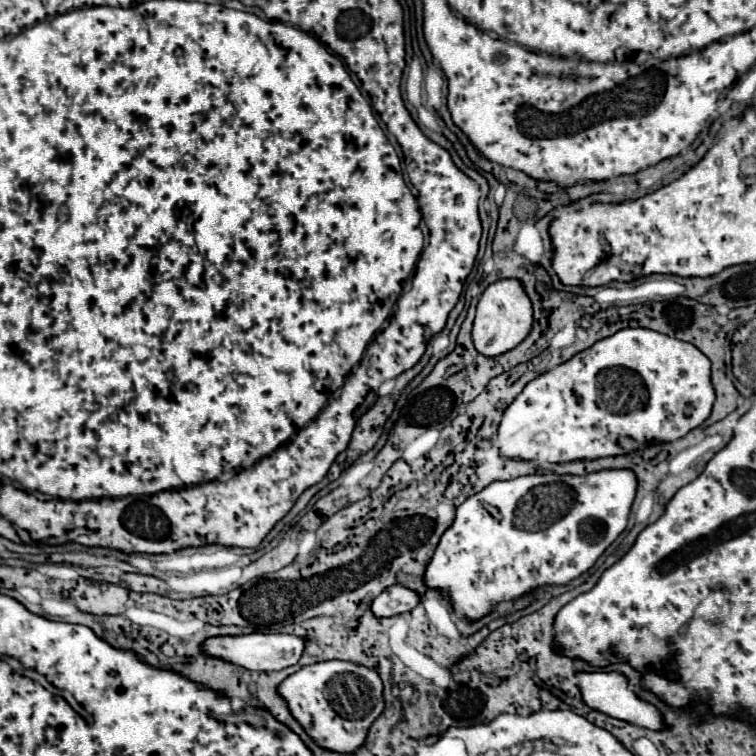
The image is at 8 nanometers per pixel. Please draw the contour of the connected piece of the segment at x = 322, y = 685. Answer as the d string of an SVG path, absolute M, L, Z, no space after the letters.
M339 659L301 667L279 685L279 693L287 701L293 717L315 739L315 743L323 749L339 753L355 753L363 745L371 723L385 709L383 681L377 675L377 669Z

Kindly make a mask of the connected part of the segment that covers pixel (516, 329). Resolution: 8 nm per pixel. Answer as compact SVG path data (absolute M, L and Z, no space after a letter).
M517 279L495 281L483 291L477 303L477 313L471 329L473 345L481 355L497 357L517 347L517 343L521 343L525 335L529 335L531 323L533 323L533 309L531 309L529 297L523 291L523 285Z

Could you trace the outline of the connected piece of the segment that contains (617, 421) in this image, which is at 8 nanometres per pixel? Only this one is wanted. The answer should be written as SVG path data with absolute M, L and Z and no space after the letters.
M625 329L597 341L567 363L533 379L507 407L499 425L497 445L505 457L547 463L625 455L627 451L619 445L619 439L629 437L637 441L639 447L675 441L711 415L713 401L711 361L695 345L649 329Z

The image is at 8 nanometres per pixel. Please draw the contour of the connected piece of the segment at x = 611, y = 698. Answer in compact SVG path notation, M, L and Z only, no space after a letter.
M577 671L575 673L575 683L581 689L581 697L583 703L595 711L601 711L613 719L637 725L637 727L645 727L645 729L653 729L653 731L663 731L667 725L663 721L663 713L649 701L643 701L637 697L637 693L629 687L629 679L619 673L619 671L611 671L611 673L587 673L587 671Z

